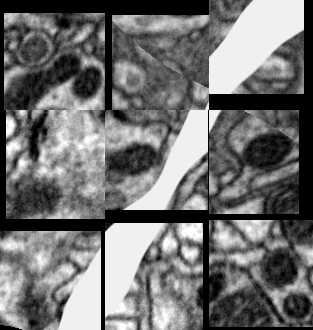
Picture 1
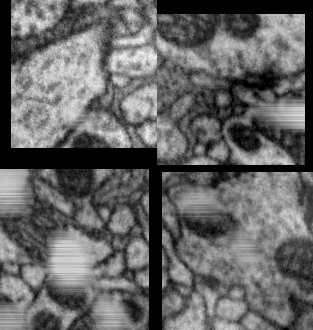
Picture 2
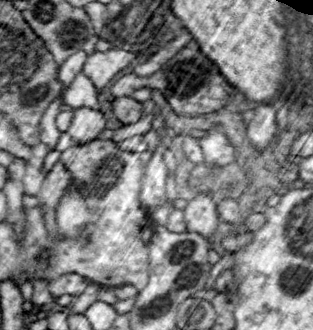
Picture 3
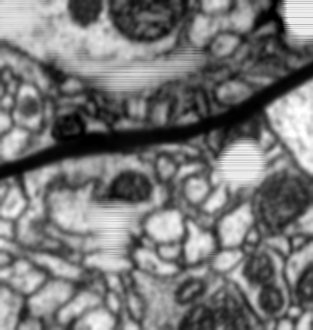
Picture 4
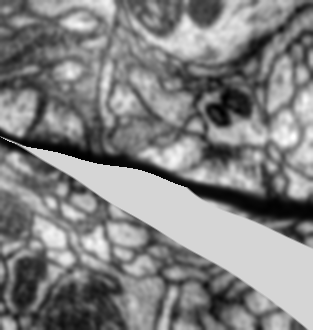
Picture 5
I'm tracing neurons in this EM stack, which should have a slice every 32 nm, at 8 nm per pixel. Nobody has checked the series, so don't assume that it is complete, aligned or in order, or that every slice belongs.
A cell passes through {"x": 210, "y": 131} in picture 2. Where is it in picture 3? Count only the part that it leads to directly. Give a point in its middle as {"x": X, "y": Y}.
{"x": 201, "y": 218}

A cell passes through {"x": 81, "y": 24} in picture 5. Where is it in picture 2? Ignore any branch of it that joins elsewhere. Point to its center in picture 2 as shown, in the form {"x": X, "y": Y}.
{"x": 134, "y": 20}

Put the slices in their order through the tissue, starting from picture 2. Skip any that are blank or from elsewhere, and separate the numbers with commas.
2, 1, 3, 4, 5

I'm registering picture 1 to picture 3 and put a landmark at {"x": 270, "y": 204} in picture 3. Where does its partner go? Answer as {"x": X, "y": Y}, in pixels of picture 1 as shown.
{"x": 192, "y": 35}

